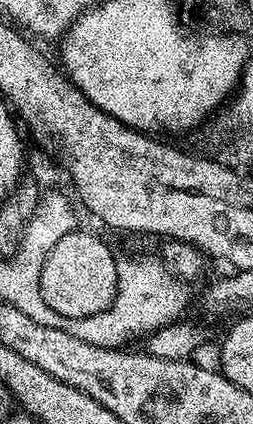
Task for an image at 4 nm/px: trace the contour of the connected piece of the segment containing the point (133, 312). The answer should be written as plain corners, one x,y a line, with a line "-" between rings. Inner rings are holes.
139,255
136,259
123,259
120,258
117,262
117,289
119,290
116,295
113,297
113,301
111,302
111,307
109,309
105,309
101,313
97,313
96,315
90,315
89,317
85,317
84,319
68,319
65,323
65,330
69,333
73,333
73,337
81,337
81,341
89,341
89,345
101,345
102,347
117,347
122,348
124,346
123,343
126,339
139,339
142,340
144,337
151,335
152,332
162,329
162,327
171,323
172,321
178,320
180,318
179,315
183,310
187,307
187,302
190,301
191,295
187,292
188,284
184,282
184,280
180,279
178,275
174,274
170,267
167,266
166,263
163,262
162,258
156,257
155,259
151,255

